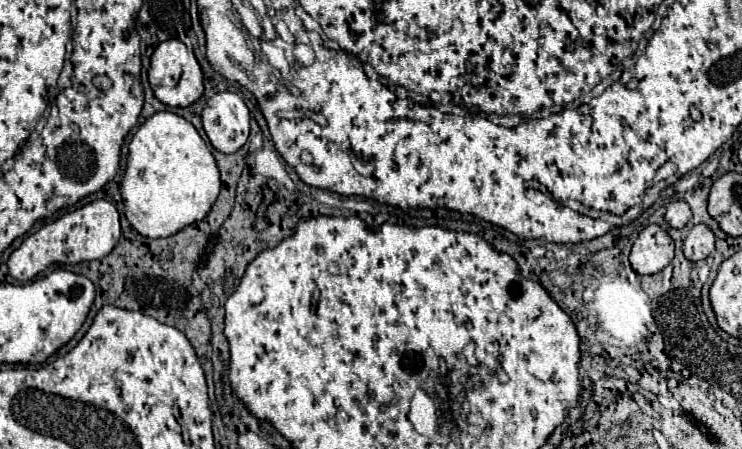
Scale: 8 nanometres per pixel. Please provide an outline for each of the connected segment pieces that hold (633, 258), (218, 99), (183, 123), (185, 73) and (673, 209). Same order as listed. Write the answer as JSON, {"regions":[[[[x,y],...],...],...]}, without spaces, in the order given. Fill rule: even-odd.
{"regions":[[[[646,226],[630,252],[630,264],[638,274],[656,274],[666,268],[674,258],[674,242],[660,244],[656,240],[656,232],[662,232],[660,226]]],[[[218,92],[202,110],[202,124],[212,146],[222,154],[238,152],[250,134],[250,110],[234,92]]],[[[156,112],[134,134],[128,146],[128,166],[120,184],[120,192],[126,206],[126,218],[134,230],[146,238],[168,238],[180,232],[184,226],[200,222],[208,216],[212,204],[218,198],[221,181],[216,160],[200,138],[196,128],[174,112]]],[[[166,40],[162,44],[158,44],[158,48],[154,50],[152,54],[152,66],[150,66],[150,72],[148,72],[148,80],[150,80],[150,86],[154,90],[154,96],[166,104],[166,106],[180,106],[180,108],[186,108],[190,104],[194,104],[202,92],[204,92],[204,84],[202,84],[202,70],[200,70],[200,64],[198,60],[194,58],[192,52],[188,52],[186,44],[180,42],[180,40]]],[[[674,200],[674,202],[668,204],[668,208],[666,208],[666,222],[672,228],[684,228],[690,218],[692,218],[692,212],[690,212],[690,206],[686,202]]]]}

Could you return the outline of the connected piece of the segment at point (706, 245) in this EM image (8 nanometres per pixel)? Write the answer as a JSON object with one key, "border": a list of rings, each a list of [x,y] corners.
{"border":[[[696,224],[684,240],[684,256],[690,262],[704,260],[708,254],[714,252],[714,242],[716,242],[714,232],[706,224]]]}

